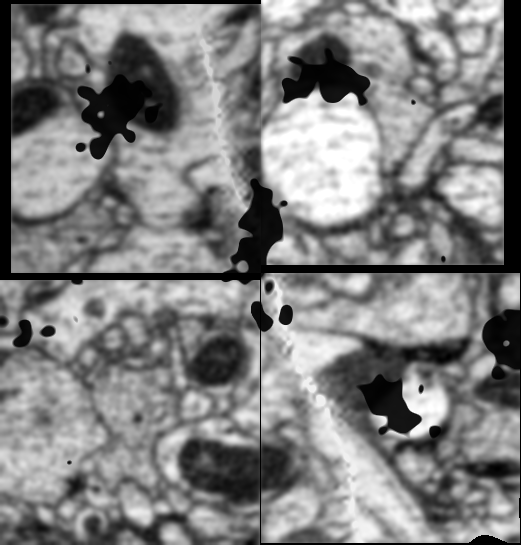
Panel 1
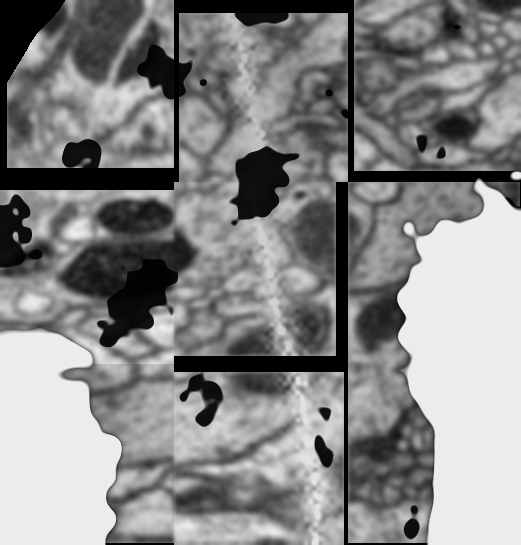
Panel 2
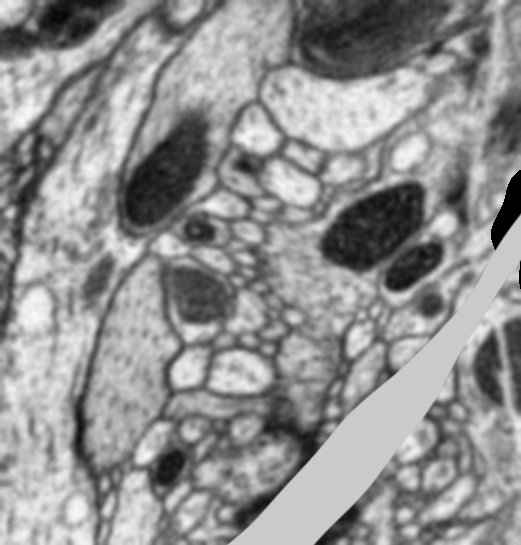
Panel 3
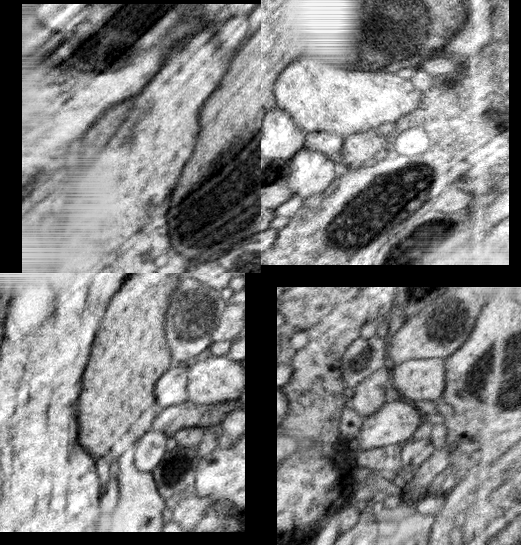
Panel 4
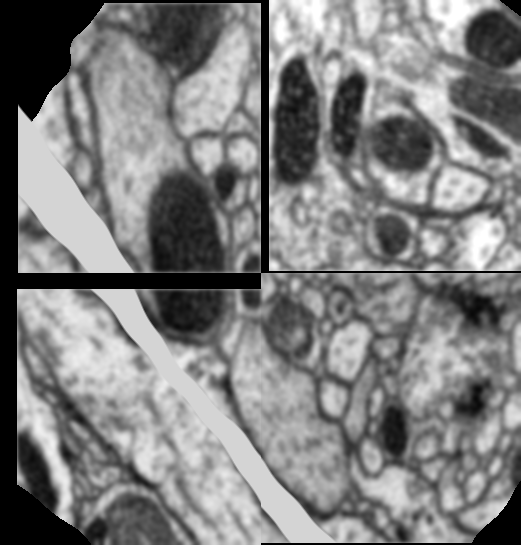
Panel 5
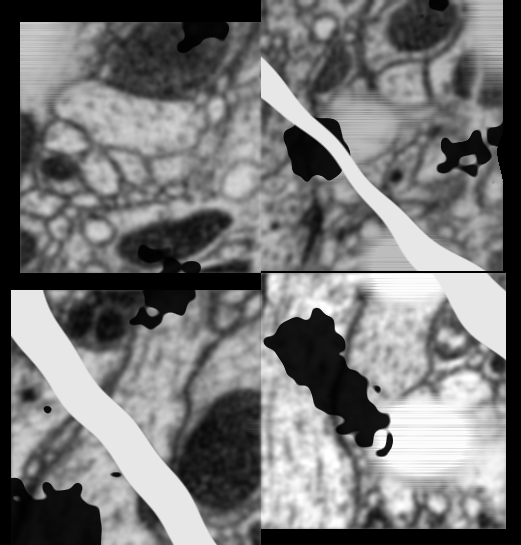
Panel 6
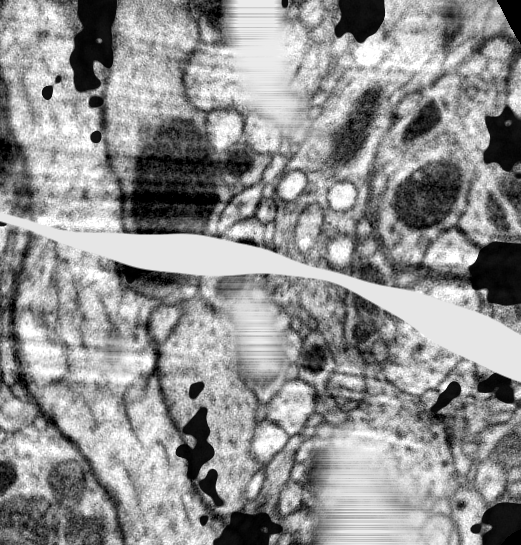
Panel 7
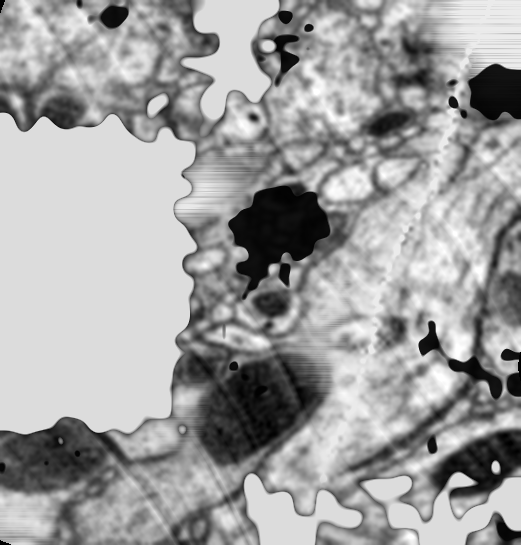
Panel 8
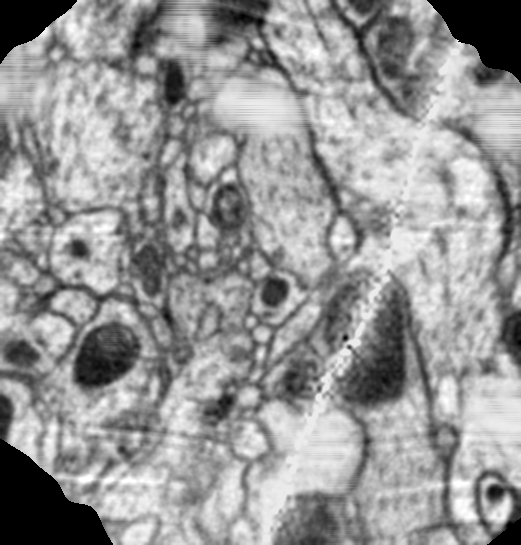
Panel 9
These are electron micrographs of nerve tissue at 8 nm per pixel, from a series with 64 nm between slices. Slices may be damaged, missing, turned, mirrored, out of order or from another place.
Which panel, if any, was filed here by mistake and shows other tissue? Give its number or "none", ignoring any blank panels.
1

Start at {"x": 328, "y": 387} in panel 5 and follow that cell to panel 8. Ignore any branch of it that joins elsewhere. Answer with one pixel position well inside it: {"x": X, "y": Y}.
{"x": 391, "y": 171}

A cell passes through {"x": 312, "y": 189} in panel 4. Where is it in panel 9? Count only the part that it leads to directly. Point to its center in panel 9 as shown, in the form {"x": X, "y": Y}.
{"x": 279, "y": 418}

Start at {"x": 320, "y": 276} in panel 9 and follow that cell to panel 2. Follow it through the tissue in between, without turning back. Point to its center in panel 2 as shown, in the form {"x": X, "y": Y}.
{"x": 426, "y": 225}

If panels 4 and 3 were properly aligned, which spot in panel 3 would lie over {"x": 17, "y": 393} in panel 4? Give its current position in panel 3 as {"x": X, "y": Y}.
{"x": 25, "y": 389}

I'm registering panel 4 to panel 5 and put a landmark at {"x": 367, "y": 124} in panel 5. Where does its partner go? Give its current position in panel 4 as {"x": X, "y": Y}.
{"x": 428, "y": 260}

